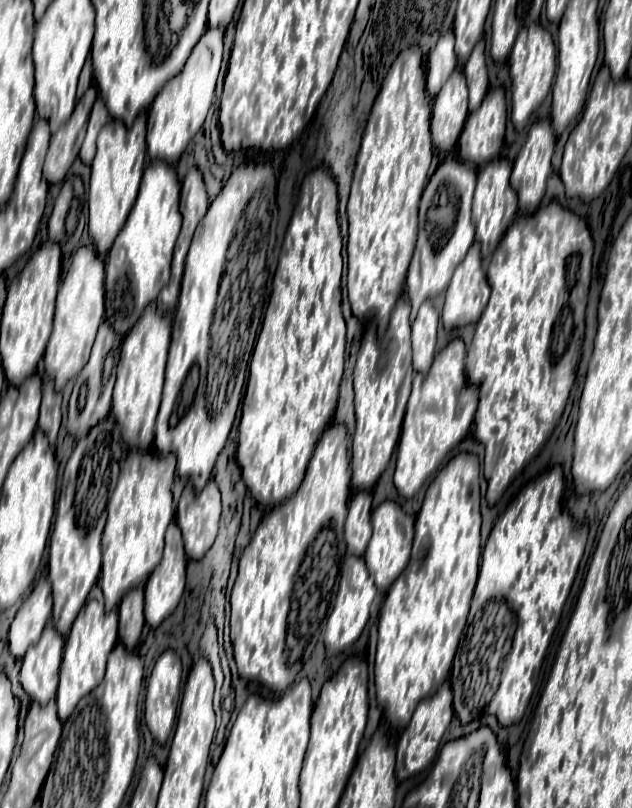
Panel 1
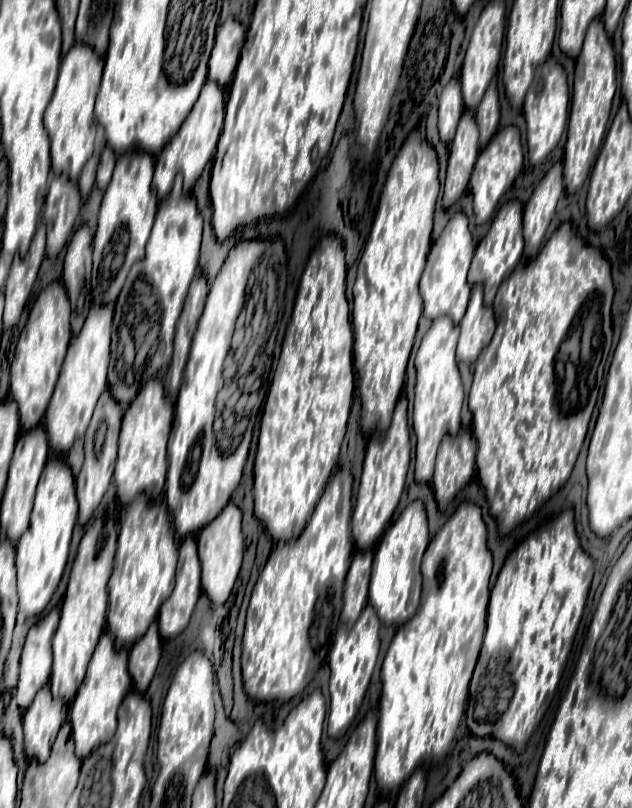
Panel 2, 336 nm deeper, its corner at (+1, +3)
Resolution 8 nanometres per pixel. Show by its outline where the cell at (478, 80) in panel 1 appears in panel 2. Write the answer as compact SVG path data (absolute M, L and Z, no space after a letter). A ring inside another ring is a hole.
M492 80L488 90L484 92L484 98L480 100L476 112L476 124L480 128L480 144L486 146L486 142L494 136L498 130L498 120L500 120L500 106L498 106L498 92L496 92L496 82Z

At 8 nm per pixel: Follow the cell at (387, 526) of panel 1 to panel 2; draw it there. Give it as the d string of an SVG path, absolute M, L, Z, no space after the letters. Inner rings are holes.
M414 500L400 512L400 516L388 526L388 530L384 530L380 542L376 544L368 604L376 610L376 616L384 624L400 626L416 612L420 600L420 586L422 586L420 562L428 542L430 542L430 534L428 534L426 510L422 500Z

